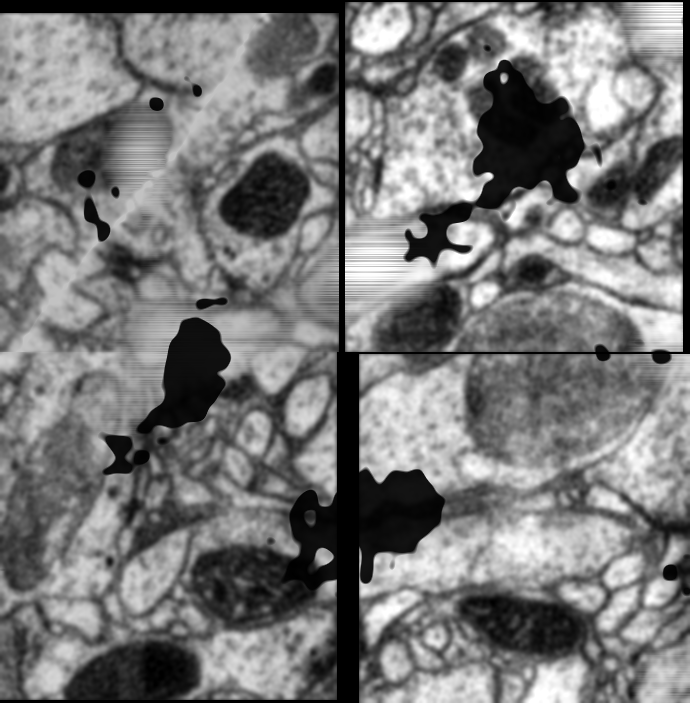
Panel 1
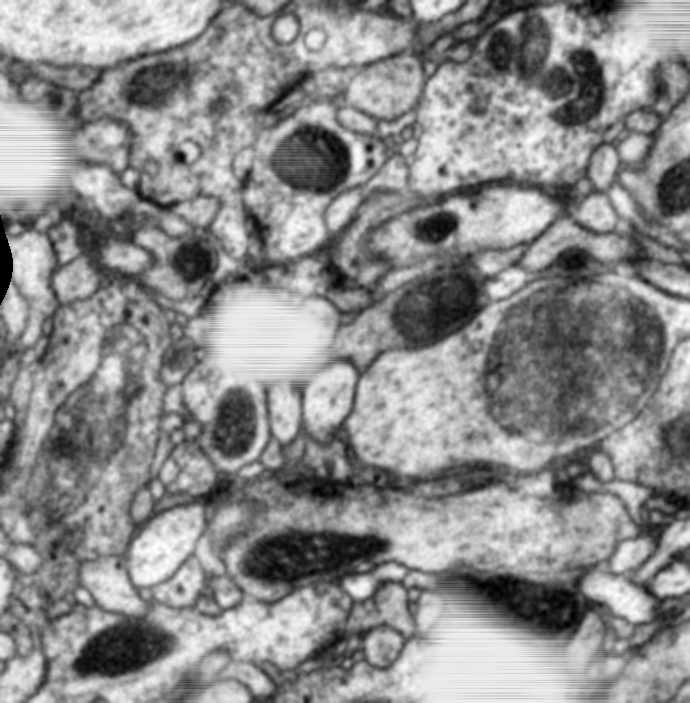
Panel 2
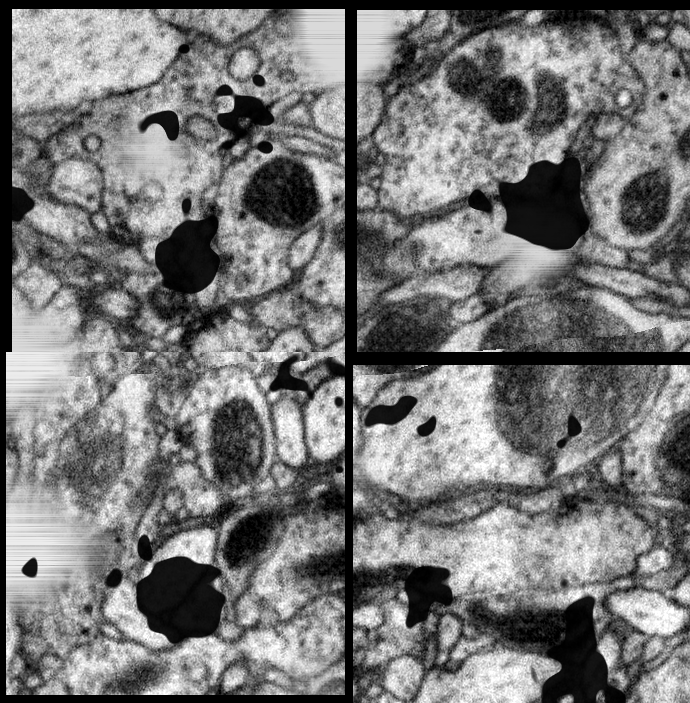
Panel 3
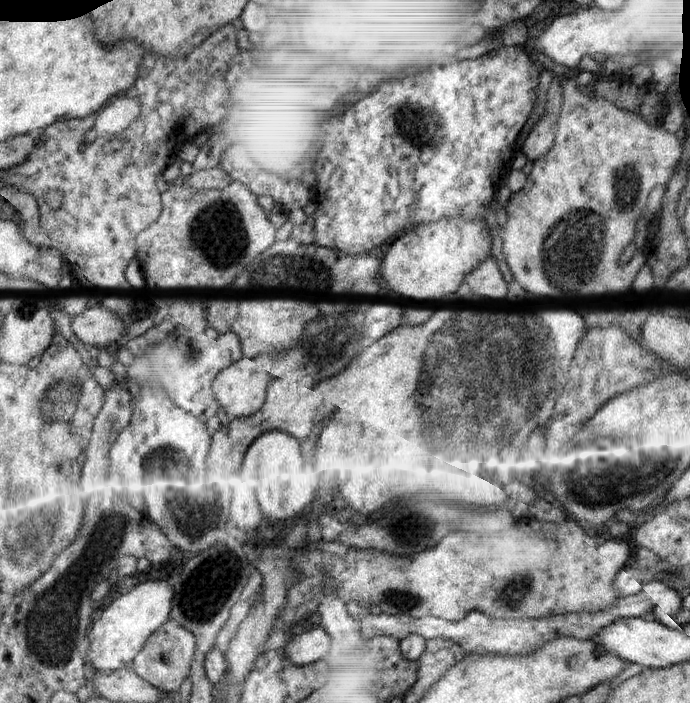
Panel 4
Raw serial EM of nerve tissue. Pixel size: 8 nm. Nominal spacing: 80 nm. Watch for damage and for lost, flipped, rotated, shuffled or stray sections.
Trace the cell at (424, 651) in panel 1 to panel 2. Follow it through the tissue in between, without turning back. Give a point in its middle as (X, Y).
(390, 607)

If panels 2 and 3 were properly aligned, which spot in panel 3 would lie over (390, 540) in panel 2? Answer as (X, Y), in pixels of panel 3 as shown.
(404, 568)

